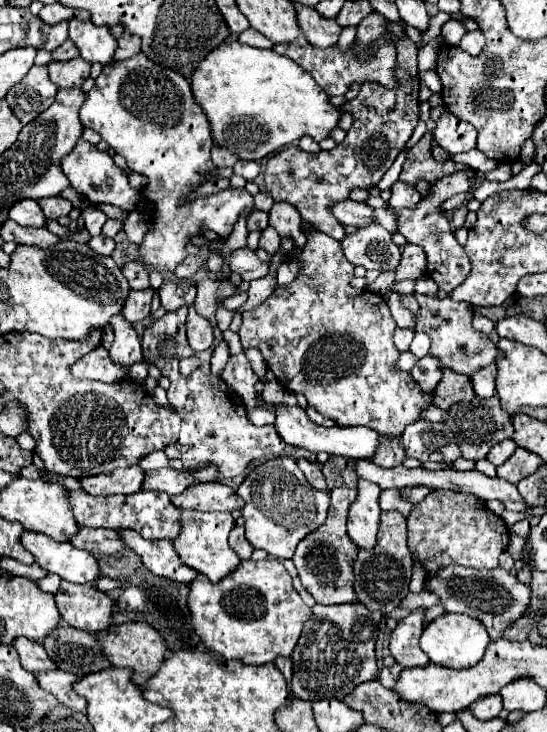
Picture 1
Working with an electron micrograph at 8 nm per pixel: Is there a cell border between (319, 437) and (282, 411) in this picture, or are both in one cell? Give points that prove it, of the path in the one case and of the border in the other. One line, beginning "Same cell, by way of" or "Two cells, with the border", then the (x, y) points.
Same cell, by way of (302, 430)

